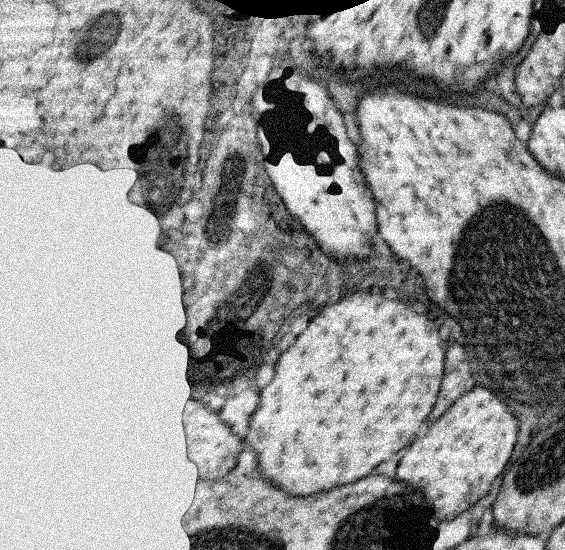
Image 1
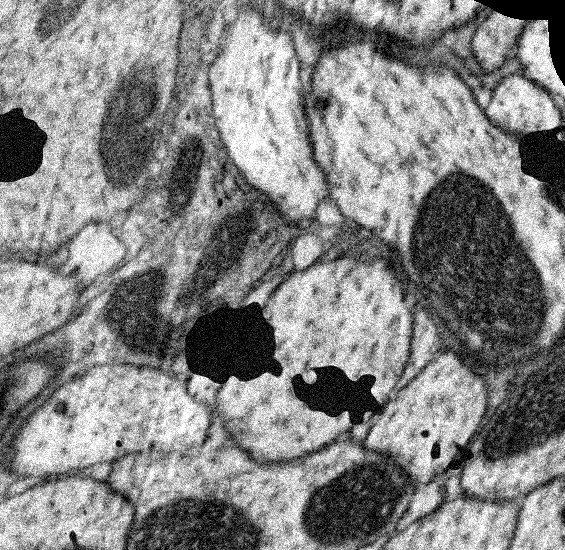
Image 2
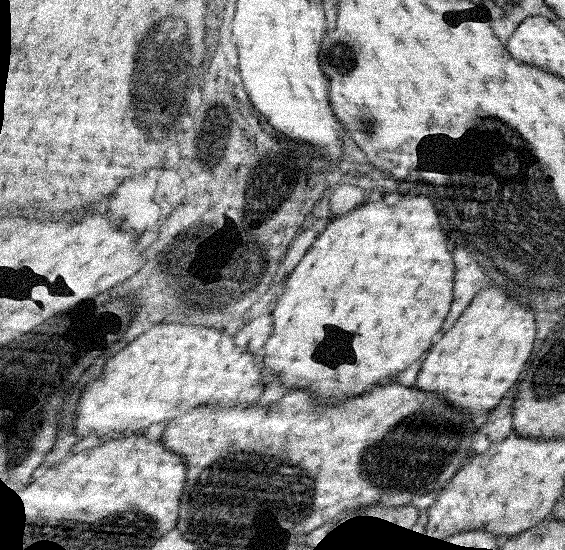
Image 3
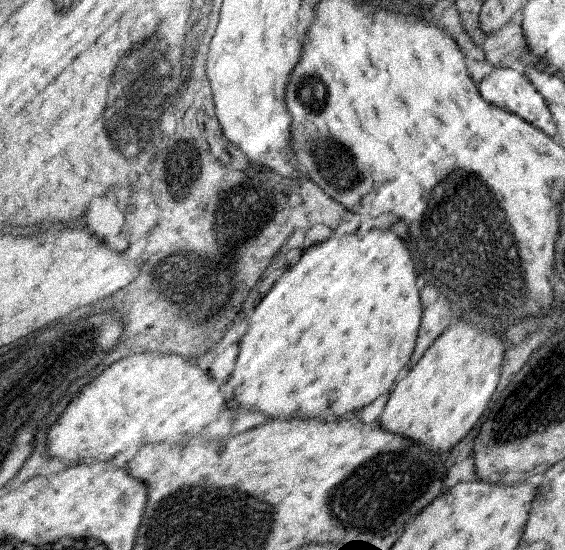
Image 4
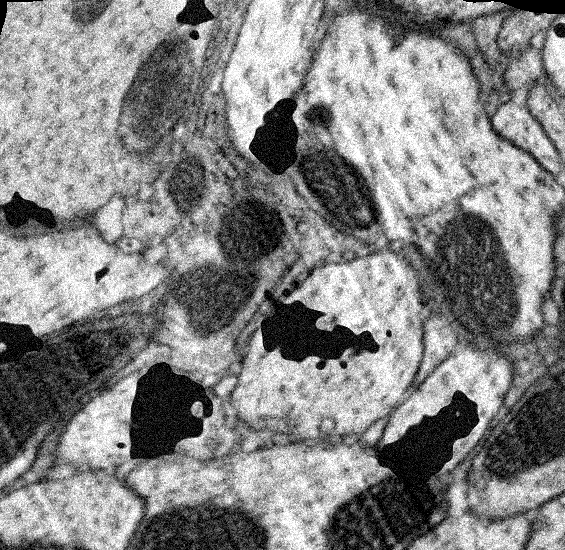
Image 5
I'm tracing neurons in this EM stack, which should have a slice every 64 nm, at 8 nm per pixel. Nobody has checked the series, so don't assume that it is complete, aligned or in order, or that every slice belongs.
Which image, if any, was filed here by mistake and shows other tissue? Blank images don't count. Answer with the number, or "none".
none

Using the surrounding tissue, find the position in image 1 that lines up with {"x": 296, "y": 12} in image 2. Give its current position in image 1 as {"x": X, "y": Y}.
{"x": 336, "y": 33}

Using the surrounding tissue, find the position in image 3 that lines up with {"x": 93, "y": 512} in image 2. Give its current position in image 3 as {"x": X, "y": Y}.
{"x": 141, "y": 479}

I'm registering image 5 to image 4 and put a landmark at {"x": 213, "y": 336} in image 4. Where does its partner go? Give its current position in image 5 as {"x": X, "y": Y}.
{"x": 209, "y": 360}

